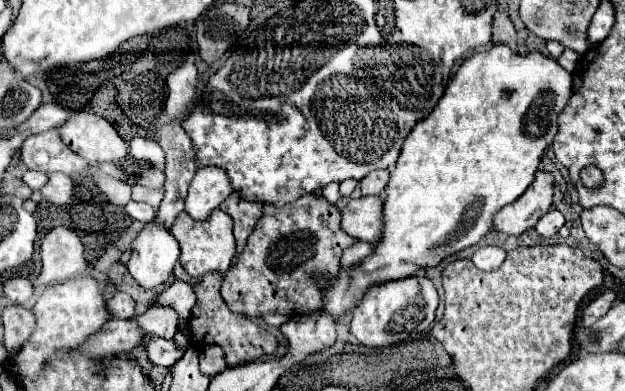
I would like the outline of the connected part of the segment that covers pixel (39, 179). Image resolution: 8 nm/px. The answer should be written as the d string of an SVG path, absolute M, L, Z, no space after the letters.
M26 171L24 175L22 175L22 181L34 191L34 189L40 189L44 183L46 183L46 175L44 173L36 173L36 171Z

